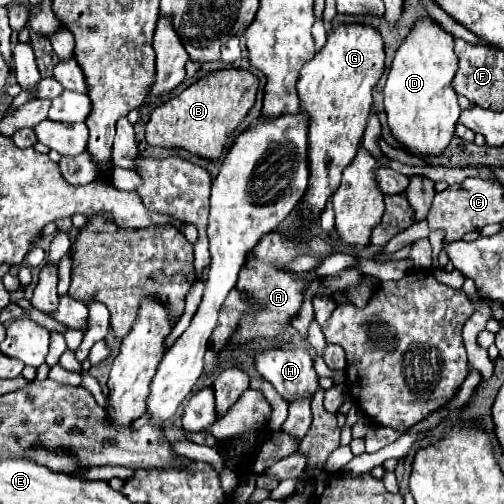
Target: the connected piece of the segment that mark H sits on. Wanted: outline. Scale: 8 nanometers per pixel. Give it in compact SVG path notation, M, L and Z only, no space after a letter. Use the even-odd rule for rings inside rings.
M267 350L255 354L253 362L257 372L271 382L287 402L295 400L297 396L309 396L320 388L317 372L313 370L313 360L307 350Z

